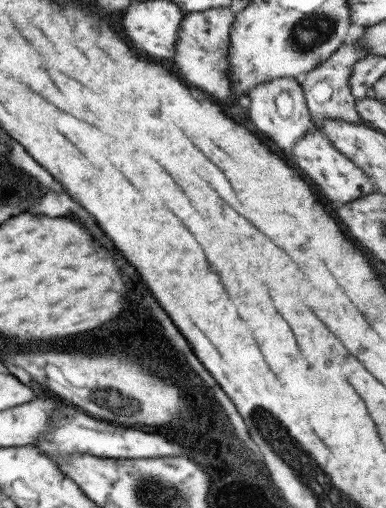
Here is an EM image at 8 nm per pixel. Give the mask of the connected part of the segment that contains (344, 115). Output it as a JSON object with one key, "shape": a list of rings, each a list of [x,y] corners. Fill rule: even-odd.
{"shape":[[[358,38],[349,44],[342,43],[324,62],[306,73],[306,79],[300,86],[312,124],[320,126],[327,118],[350,123],[361,122],[357,115],[356,99],[349,90],[348,77],[351,66],[366,55],[365,48],[359,44]]]}

